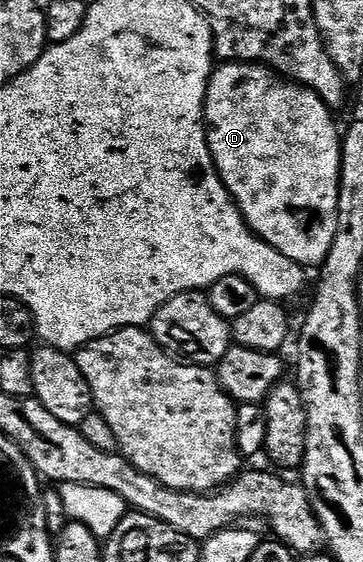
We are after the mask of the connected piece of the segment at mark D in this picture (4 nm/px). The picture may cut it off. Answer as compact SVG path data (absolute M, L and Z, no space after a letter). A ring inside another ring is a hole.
M224 63L213 68L212 77L208 80L208 90L204 100L204 128L208 130L208 146L212 161L216 164L218 175L228 189L228 194L240 208L240 214L248 224L249 229L261 237L270 247L274 247L286 259L305 267L323 266L326 255L330 255L330 247L334 247L334 235L338 231L338 195L340 194L340 146L342 133L336 130L333 110L312 89L305 89L291 79L277 75L273 70L259 63Z

